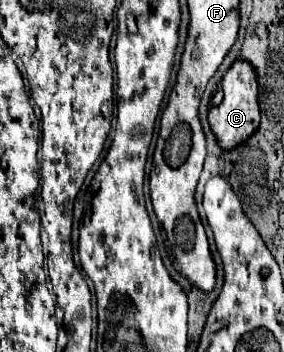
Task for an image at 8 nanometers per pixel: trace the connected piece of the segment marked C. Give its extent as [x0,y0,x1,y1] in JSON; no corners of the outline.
[209,61,261,151]

